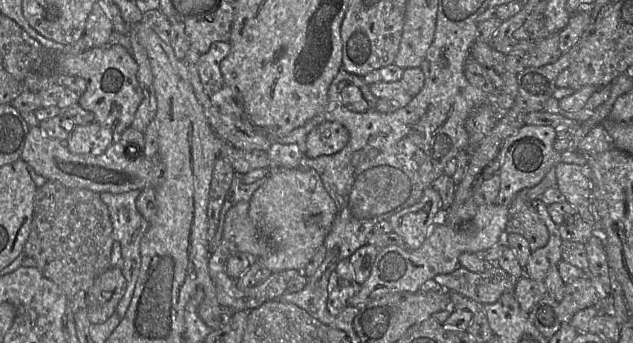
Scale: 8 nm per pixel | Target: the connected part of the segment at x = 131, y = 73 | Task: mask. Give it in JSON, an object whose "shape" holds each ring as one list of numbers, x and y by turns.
{"shape":[[109,44,102,47,93,47,80,54,64,54,61,51,51,51,54,54,54,66,51,72,33,72,28,74,22,84,25,90,40,92,53,84,59,83,59,76,80,76,86,81,86,90,80,96,78,104,85,110,91,111,100,125,112,130,116,137,132,125,135,113,143,100,143,92,137,79,138,65,131,53,119,44]]}

